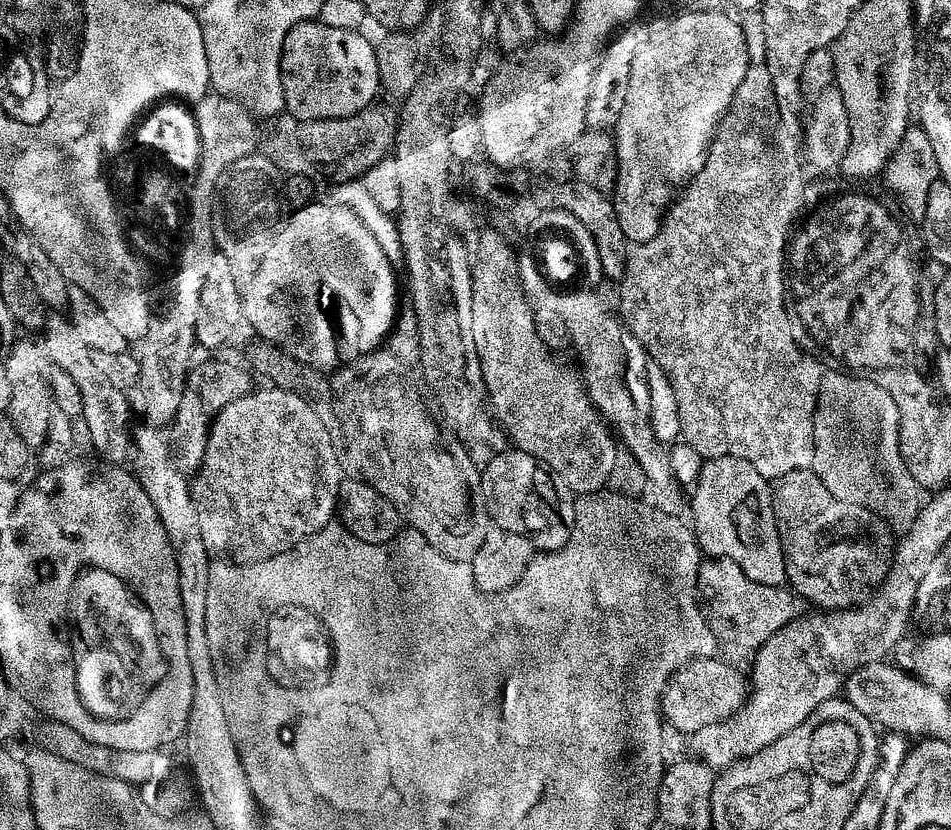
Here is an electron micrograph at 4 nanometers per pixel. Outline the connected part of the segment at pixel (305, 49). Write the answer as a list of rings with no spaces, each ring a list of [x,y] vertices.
[[[321,22],[295,25],[285,38],[283,56],[280,59],[281,82],[287,115],[298,120],[341,120],[367,112],[373,107],[376,95],[381,95],[377,70],[376,48],[360,32],[331,29]]]

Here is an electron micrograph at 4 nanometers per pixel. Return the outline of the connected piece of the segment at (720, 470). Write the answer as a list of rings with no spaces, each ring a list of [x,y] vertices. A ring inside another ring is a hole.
[[[733,456],[721,460],[709,460],[703,465],[700,481],[696,484],[696,493],[692,496],[692,520],[696,523],[694,535],[701,553],[705,557],[734,562],[754,582],[767,588],[783,589],[788,584],[788,571],[784,565],[784,552],[780,549],[780,536],[775,530],[764,529],[760,519],[772,515],[772,488],[754,466],[742,462]]]

